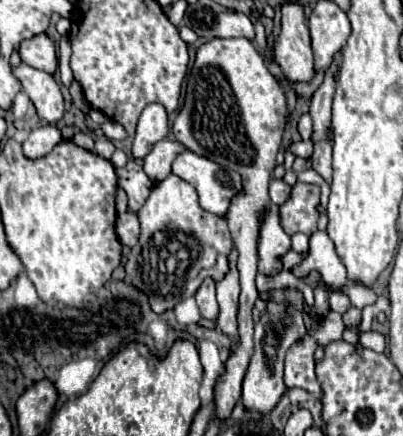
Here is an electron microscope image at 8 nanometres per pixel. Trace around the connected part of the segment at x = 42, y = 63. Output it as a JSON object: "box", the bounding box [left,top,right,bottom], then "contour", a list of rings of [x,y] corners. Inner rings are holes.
{"box":[19,35,57,75],"contour":[[[37,35],[29,41],[23,41],[19,47],[21,61],[29,67],[41,69],[49,75],[55,73],[57,69],[57,57],[55,57],[55,47],[53,41],[47,35]]]}

